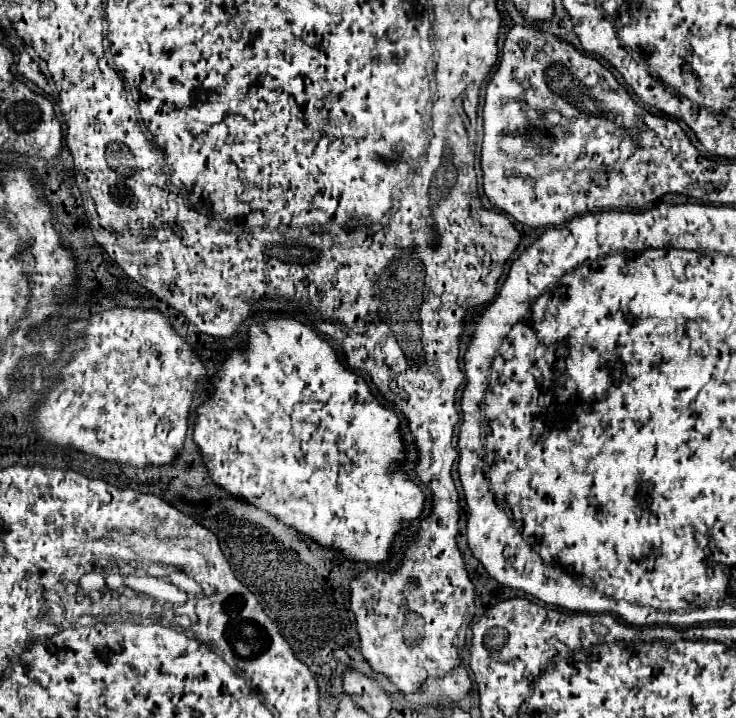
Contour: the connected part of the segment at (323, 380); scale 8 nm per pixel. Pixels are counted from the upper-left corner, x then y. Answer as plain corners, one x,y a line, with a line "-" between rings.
278,319
278,321
268,321
266,325
264,323
252,325
250,327
250,347
246,347
242,351
236,349
230,353
222,371
214,377
212,399
198,407
194,441
200,445
200,451
204,455
206,467
210,469
212,481
216,485
220,485
224,491
228,491
230,495
254,503
258,509
278,517
282,523
294,527
298,533
308,535
326,547
340,549
346,557
352,557
354,561
382,563
388,559
394,537
402,529
400,521
408,523
408,521
416,519
422,513
422,503
424,503
424,493
418,489
418,485
408,481
402,473
396,471
396,463
400,463
404,459
398,423
400,421
398,421
396,413
390,409
384,409
376,401
376,397
368,389
368,383
338,361
334,347
328,341
324,341
317,331
294,319

